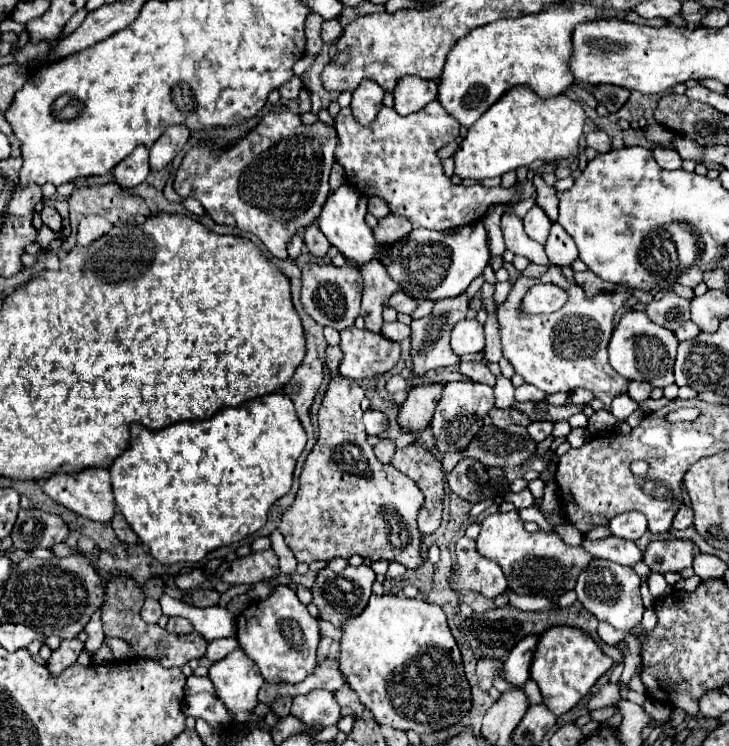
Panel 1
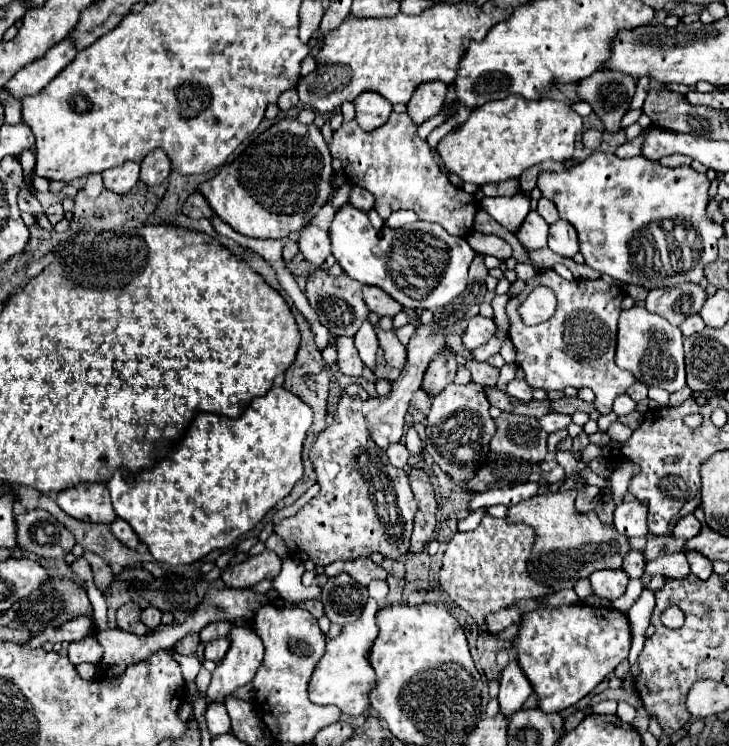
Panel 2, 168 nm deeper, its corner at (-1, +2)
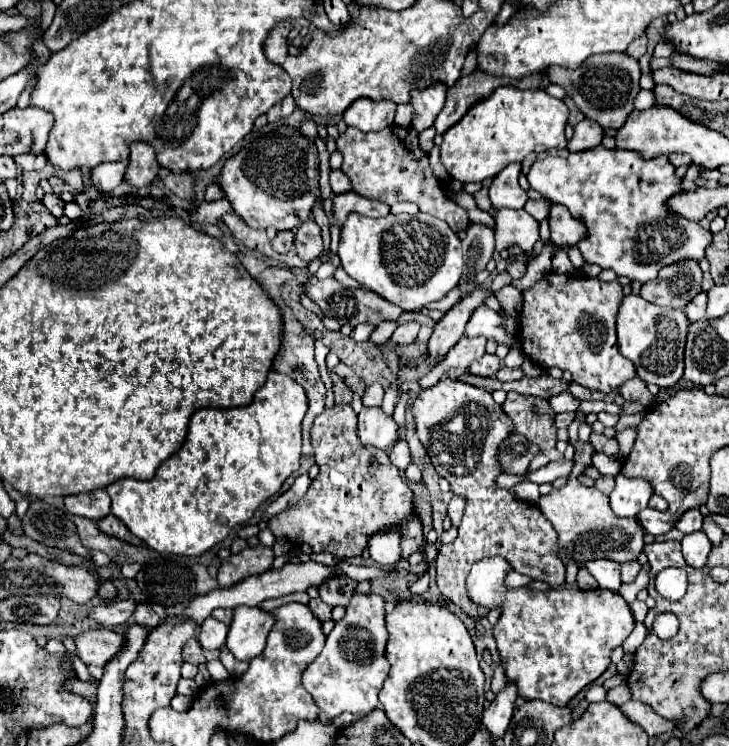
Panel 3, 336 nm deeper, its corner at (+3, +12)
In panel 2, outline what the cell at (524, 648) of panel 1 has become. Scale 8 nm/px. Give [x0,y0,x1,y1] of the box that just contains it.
[499,660,533,716]

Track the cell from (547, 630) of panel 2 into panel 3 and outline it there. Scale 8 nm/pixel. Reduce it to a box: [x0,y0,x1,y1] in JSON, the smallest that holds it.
[467,556,635,706]

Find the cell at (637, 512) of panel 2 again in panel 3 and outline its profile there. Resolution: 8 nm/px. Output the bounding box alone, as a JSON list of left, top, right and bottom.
[611,474,653,518]

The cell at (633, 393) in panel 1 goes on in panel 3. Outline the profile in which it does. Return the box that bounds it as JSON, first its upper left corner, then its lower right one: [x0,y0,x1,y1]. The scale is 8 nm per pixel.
[619,378,653,406]

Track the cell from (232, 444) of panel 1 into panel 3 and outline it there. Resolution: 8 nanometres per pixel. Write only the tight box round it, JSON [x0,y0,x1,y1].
[107,370,307,556]

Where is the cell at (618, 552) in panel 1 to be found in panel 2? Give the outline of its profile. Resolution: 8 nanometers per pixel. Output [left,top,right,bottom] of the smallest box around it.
[623,550,645,578]

